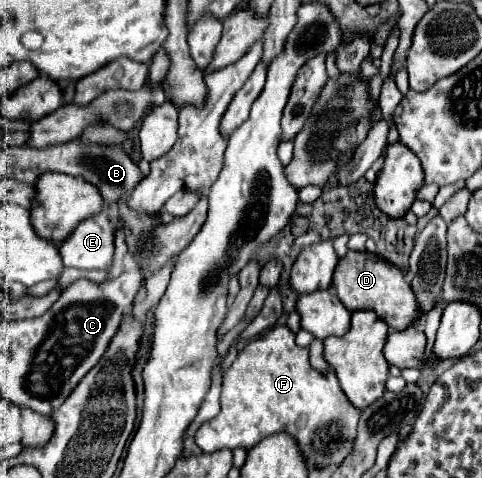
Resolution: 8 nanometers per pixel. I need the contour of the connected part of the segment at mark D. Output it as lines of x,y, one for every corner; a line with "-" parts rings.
349,250
335,268
333,288
349,312
373,310
393,330
407,328
415,322
417,300
415,300
409,284
403,280
403,272
379,254
369,254
367,250
361,250
361,252

